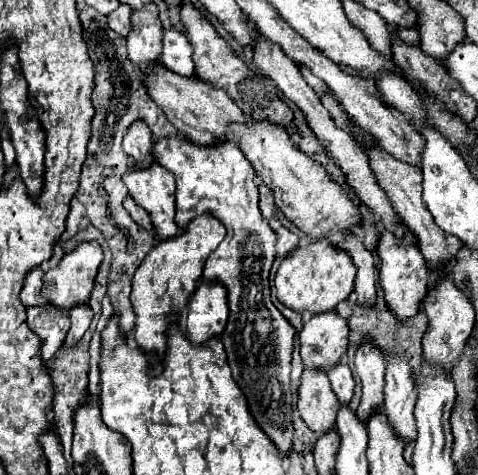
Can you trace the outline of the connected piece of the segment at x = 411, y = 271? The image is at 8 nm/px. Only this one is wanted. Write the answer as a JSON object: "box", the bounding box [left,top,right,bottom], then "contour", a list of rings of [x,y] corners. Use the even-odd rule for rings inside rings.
{"box":[377,228,431,320],"contour":[[[407,228],[403,238],[397,238],[391,230],[381,230],[379,232],[379,244],[377,244],[377,256],[381,258],[381,268],[379,268],[379,282],[385,292],[387,306],[399,320],[413,316],[415,310],[419,310],[419,300],[423,300],[423,292],[427,292],[427,280],[431,278],[429,268],[425,264],[425,258],[419,250],[417,236]]]}

